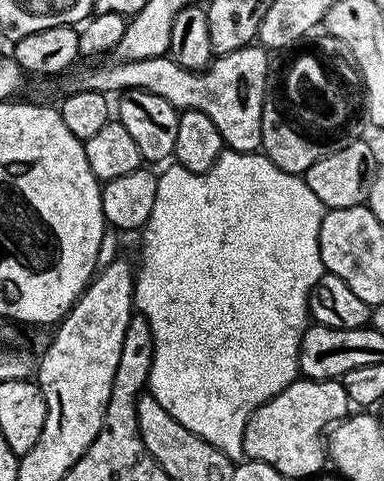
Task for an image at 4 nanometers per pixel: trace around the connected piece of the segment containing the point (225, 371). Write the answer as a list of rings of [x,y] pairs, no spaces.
[[[225,151],[205,173],[186,171],[186,167],[175,163],[169,164],[163,174],[157,176],[158,195],[154,195],[154,211],[150,211],[150,219],[144,224],[144,250],[140,253],[140,265],[135,270],[136,296],[135,308],[139,316],[150,323],[150,331],[154,339],[154,355],[152,370],[148,376],[147,388],[190,431],[194,431],[202,439],[206,439],[214,447],[218,447],[227,457],[240,459],[244,457],[244,428],[248,417],[258,405],[264,405],[272,397],[276,397],[287,385],[297,380],[300,373],[300,340],[304,330],[310,324],[308,316],[308,296],[318,283],[318,279],[326,271],[320,258],[320,228],[325,215],[323,203],[306,187],[303,176],[282,171],[265,157],[263,152],[234,153]]]

